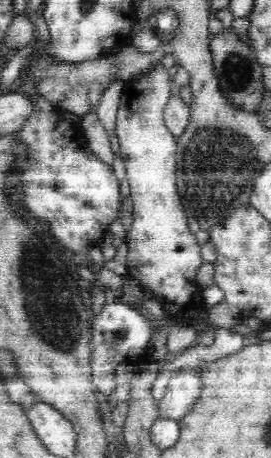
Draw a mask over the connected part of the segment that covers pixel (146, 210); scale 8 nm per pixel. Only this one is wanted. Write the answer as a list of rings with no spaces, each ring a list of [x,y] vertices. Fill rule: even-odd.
[[[159,62],[139,77],[124,81],[124,88],[120,95],[115,135],[119,142],[120,157],[125,162],[126,178],[129,182],[131,201],[133,201],[133,222],[127,236],[127,278],[137,281],[137,285],[141,288],[153,292],[155,298],[163,304],[167,316],[176,317],[180,325],[191,326],[192,317],[201,312],[207,314],[209,308],[202,302],[203,289],[196,280],[196,273],[204,262],[202,247],[197,244],[195,234],[187,226],[187,217],[177,193],[178,138],[168,130],[167,124],[163,121],[167,103],[172,96],[169,86],[167,69]]]

